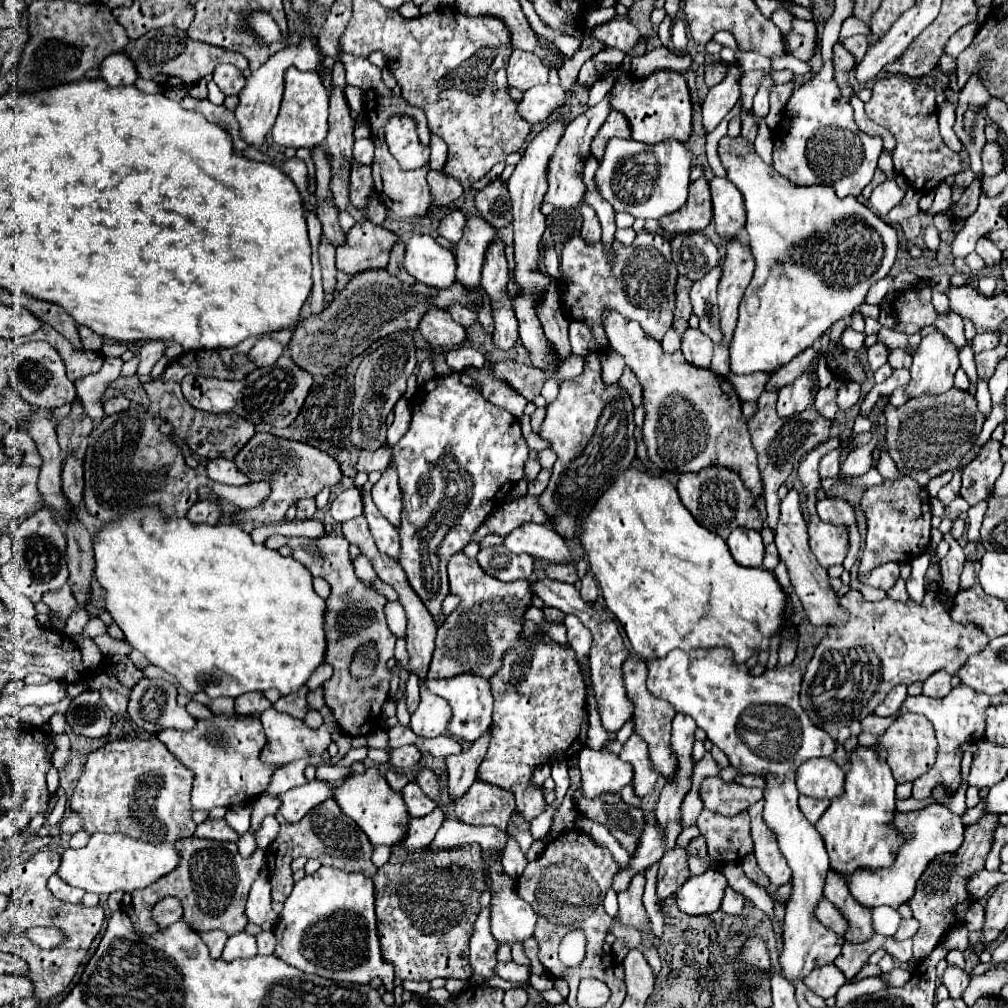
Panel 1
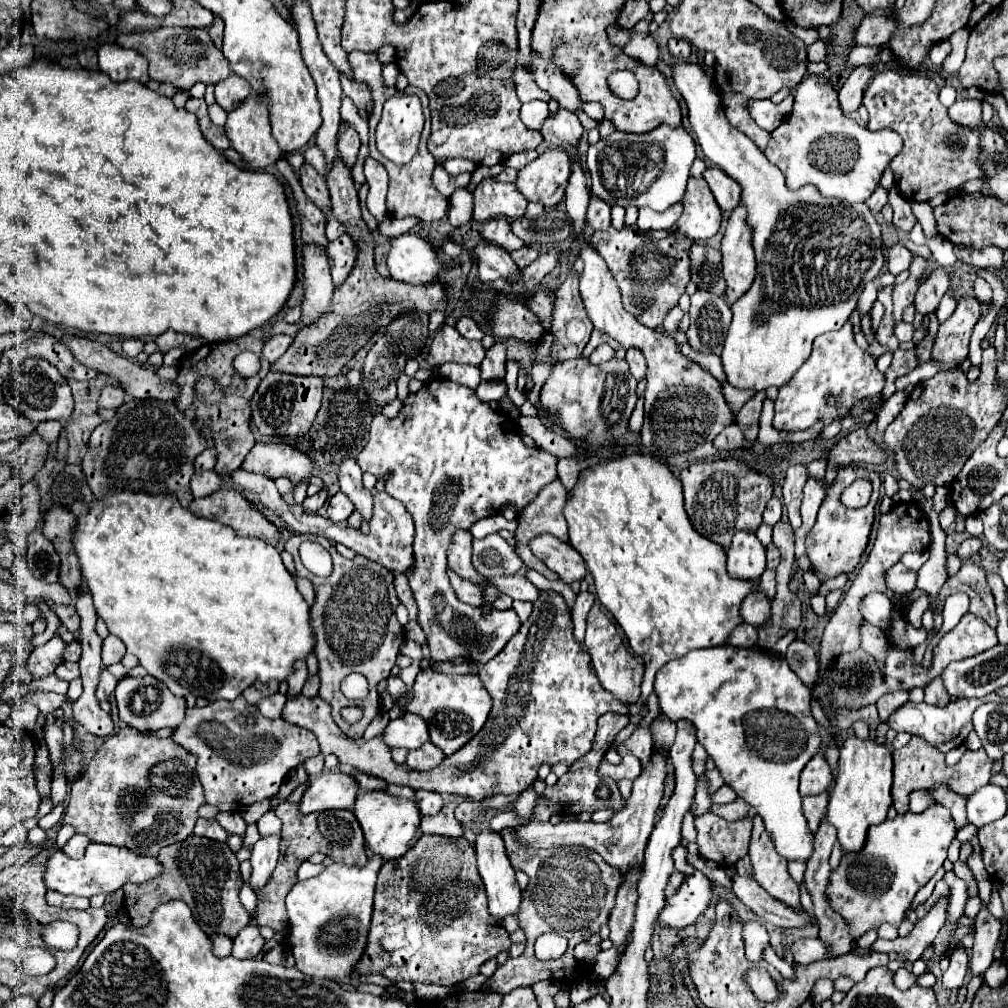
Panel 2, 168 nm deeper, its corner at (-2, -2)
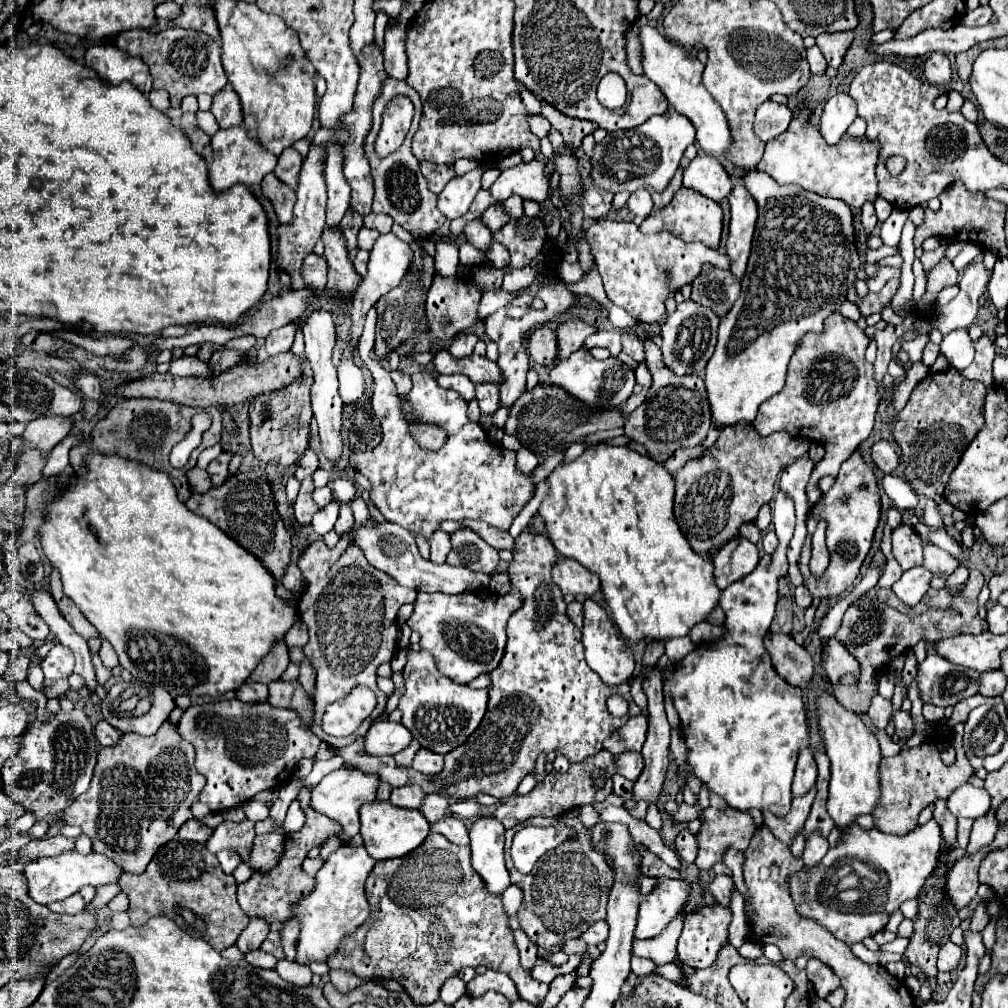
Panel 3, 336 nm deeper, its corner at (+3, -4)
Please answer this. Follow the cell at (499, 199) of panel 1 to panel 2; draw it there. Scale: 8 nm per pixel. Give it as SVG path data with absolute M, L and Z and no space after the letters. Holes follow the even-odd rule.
M485 179L475 189L475 211L473 221L489 221L493 217L509 217L519 219L525 215L527 199L515 189L513 183L497 183L493 179Z

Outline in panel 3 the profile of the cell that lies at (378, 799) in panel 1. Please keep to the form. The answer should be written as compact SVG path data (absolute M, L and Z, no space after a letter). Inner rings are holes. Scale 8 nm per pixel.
M378 799L360 807L360 823L362 823L360 835L364 839L364 847L376 861L404 857L406 853L414 851L430 833L430 823L424 819L420 811L394 807L388 801L378 801Z

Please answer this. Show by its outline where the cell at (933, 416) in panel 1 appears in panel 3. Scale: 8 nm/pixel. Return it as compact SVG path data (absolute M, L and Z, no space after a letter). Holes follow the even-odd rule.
M954 367L942 373L930 373L914 387L908 405L890 421L888 427L900 447L904 477L920 497L934 499L936 503L944 501L944 487L950 473L960 463L970 441L984 427L986 393L988 389L980 381L962 377Z

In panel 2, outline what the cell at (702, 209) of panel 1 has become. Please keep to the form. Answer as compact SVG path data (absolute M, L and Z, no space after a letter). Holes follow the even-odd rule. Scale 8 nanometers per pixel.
M689 177L687 195L683 195L683 215L677 221L679 231L693 241L707 241L719 231L721 219L721 209L707 181Z

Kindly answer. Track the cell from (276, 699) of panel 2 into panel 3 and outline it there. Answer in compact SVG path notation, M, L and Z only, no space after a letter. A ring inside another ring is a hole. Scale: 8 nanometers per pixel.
M244 683L236 691L236 695L244 703L266 703L268 701L268 687L266 685L248 685L248 683Z

